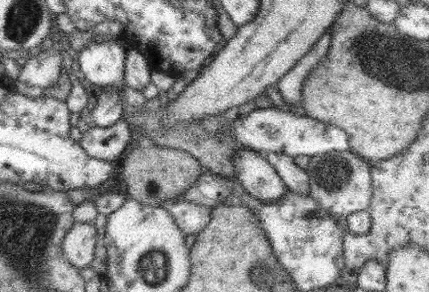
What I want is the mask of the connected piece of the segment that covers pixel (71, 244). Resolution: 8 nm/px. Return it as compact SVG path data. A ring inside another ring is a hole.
M75 222L63 238L61 251L76 268L91 267L95 259L96 237L94 223Z

